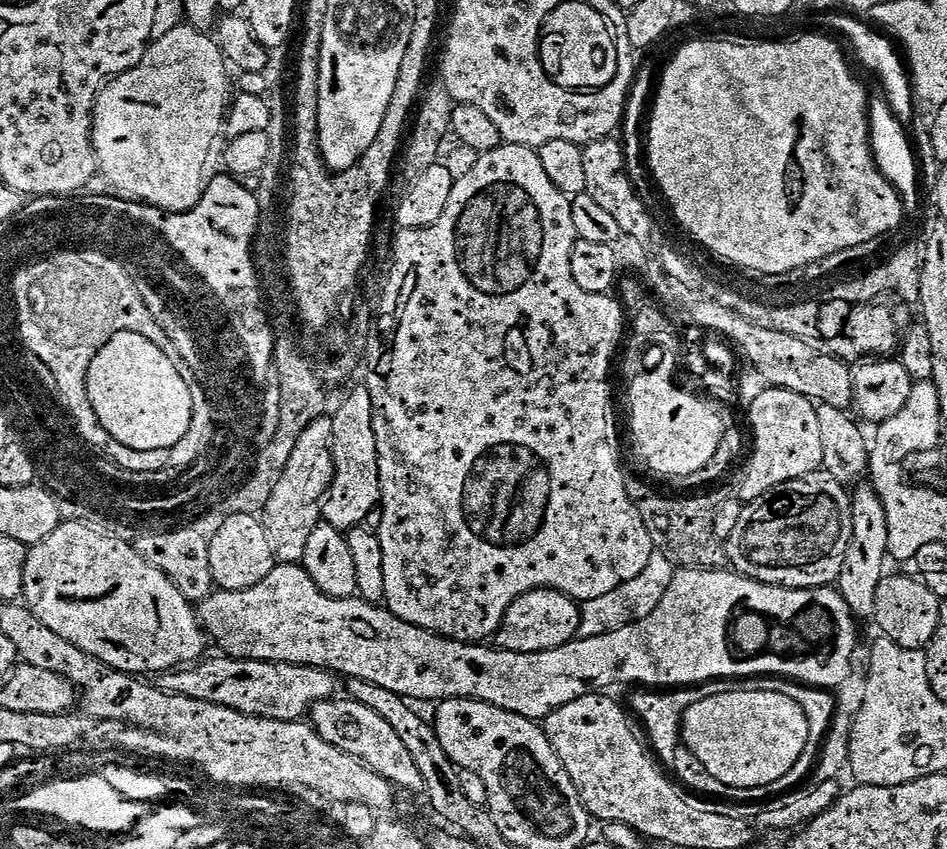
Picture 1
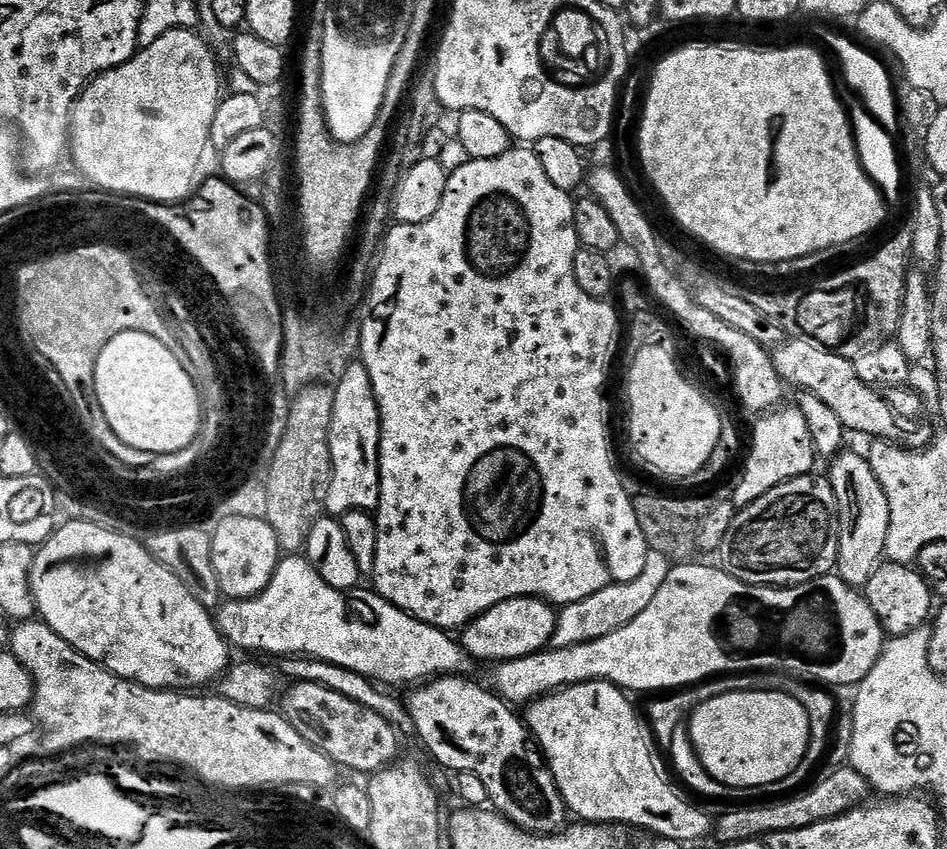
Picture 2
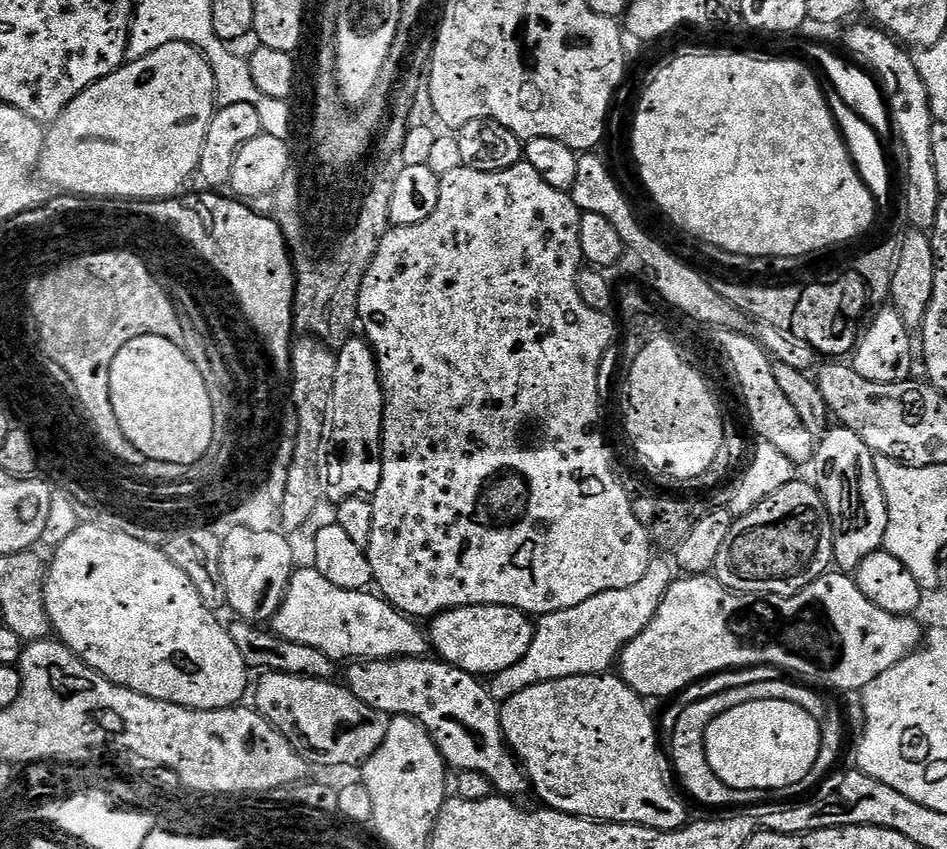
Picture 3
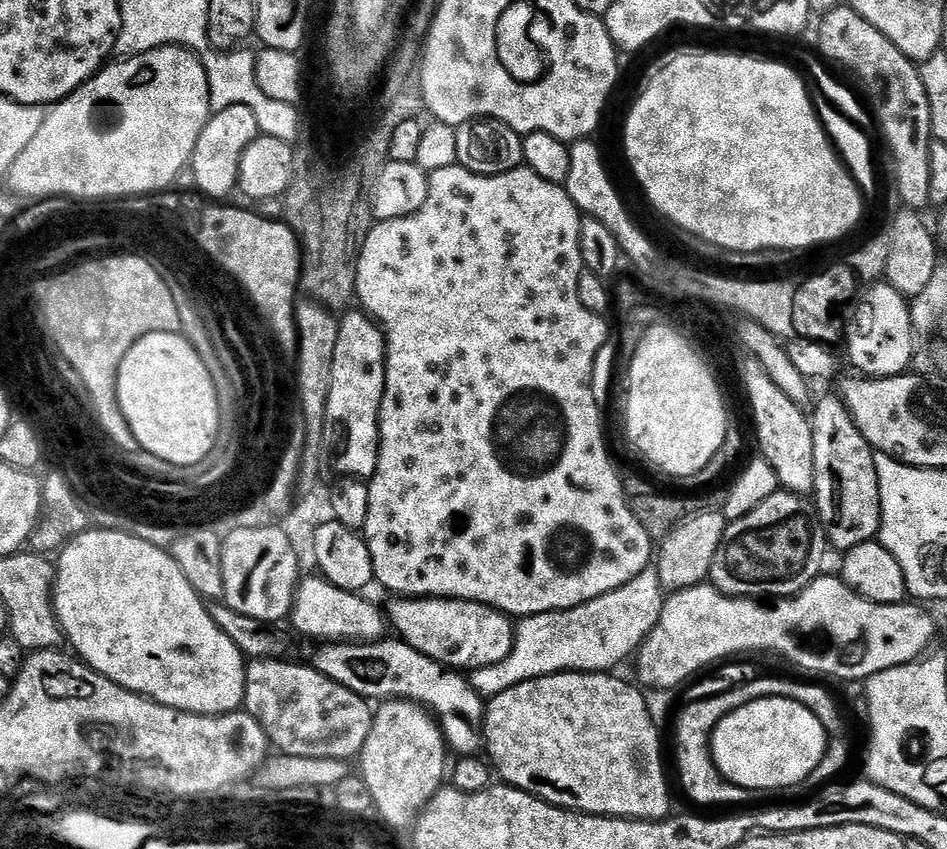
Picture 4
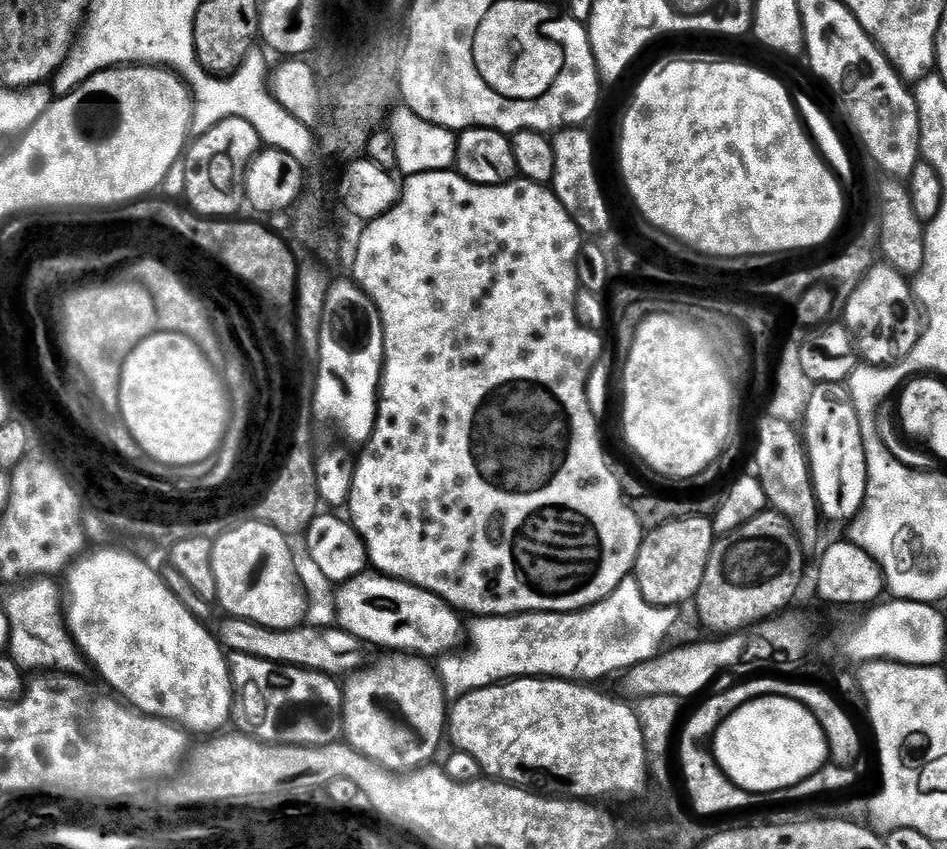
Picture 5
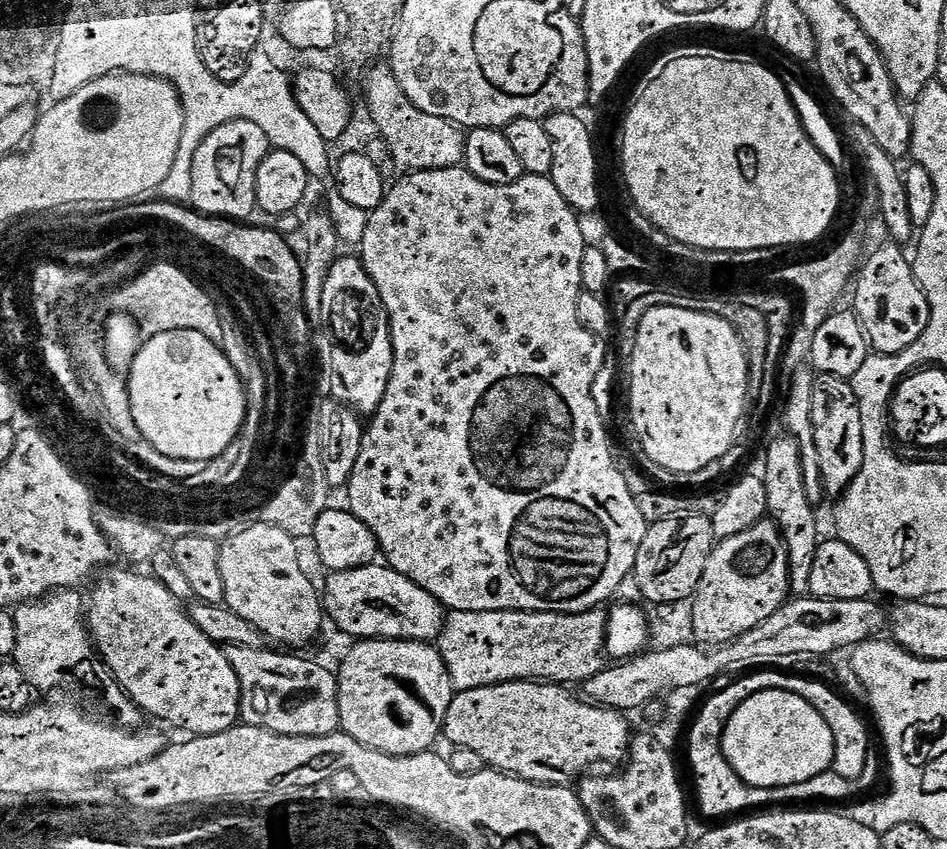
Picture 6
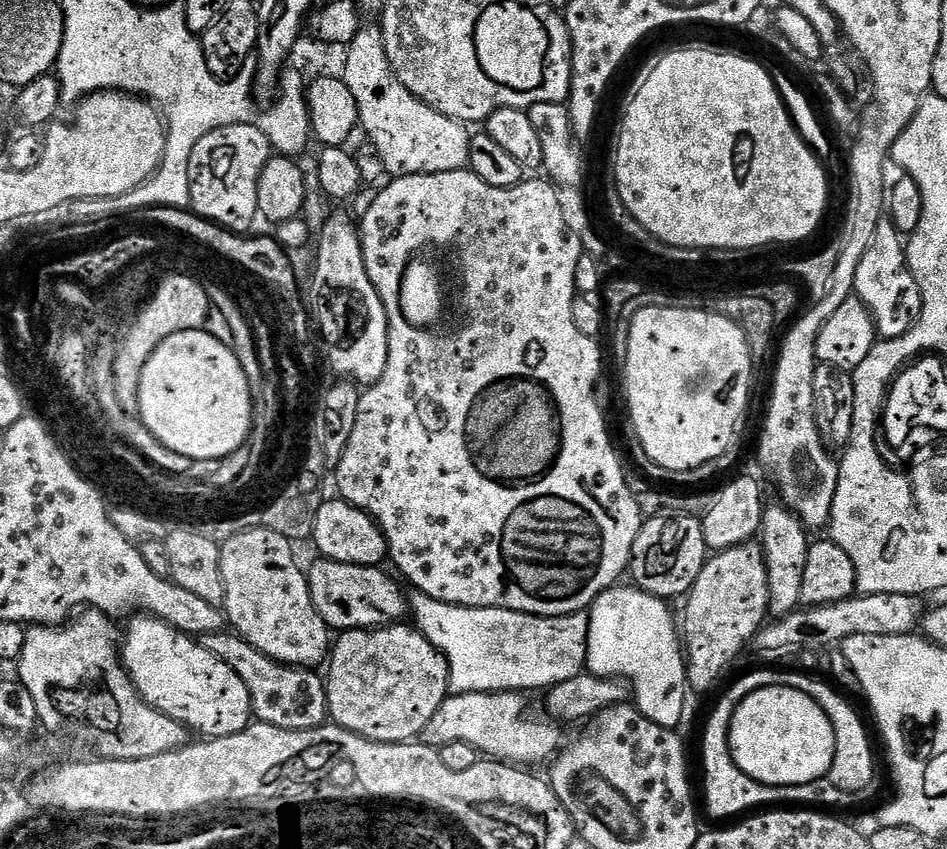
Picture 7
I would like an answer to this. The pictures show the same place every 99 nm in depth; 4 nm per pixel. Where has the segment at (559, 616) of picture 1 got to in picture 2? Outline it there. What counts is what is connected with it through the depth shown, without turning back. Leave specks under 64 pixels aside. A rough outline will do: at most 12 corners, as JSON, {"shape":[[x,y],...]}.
{"shape":[[519,596],[463,629],[473,661],[521,660],[552,643],[558,612]]}

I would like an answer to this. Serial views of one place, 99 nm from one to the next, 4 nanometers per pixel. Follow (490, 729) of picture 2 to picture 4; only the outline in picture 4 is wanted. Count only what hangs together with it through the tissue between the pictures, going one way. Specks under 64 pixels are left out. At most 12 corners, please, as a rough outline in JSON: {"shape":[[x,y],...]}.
{"shape":[[399,638],[324,642],[310,660],[369,702],[432,713],[457,757],[482,748],[485,697]]}

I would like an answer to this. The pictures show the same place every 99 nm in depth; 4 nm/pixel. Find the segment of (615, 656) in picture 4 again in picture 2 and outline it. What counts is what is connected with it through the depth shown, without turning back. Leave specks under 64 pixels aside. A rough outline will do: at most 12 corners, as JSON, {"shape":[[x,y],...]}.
{"shape":[[649,551],[634,582],[611,584],[558,612],[553,649],[590,644],[634,622],[666,582]]}

